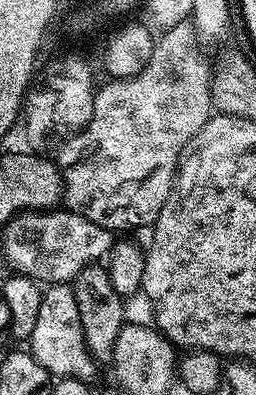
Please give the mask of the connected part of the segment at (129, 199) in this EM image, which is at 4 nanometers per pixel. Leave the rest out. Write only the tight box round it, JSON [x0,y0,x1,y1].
[57,21,213,233]

